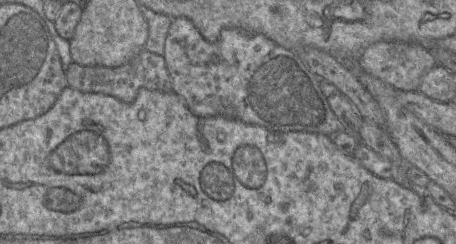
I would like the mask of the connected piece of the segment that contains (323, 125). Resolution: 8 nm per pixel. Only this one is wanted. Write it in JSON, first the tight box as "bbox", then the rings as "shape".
{"bbox":[163,17,341,136],"shape":[[[185,17],[173,18],[163,54],[173,91],[182,97],[197,116],[223,116],[277,132],[302,131],[333,136],[341,125],[321,91],[320,78],[291,50],[262,34],[240,29],[222,29],[215,42],[207,41]]]}

